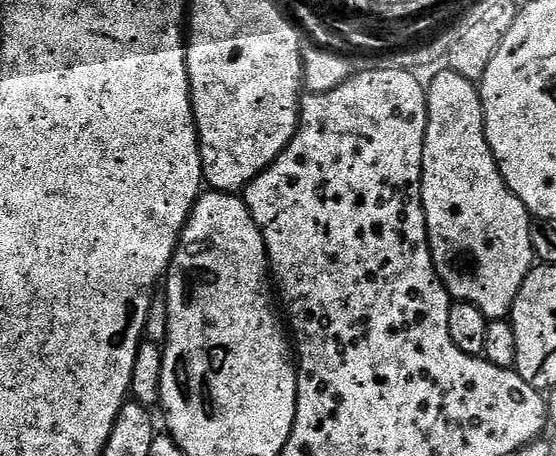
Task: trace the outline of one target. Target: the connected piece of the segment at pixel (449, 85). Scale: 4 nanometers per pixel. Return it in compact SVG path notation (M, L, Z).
M442 70L433 81L428 81L427 84L427 134L423 142L421 201L423 202L425 221L429 231L429 249L431 250L433 265L437 271L437 277L443 282L443 286L449 292L450 297L462 304L475 306L488 320L506 319L513 311L513 303L519 294L519 286L523 286L527 274L535 266L535 257L531 246L531 217L529 211L523 206L523 202L519 202L515 193L505 187L505 180L491 154L491 146L485 140L485 119L483 118L483 106L481 105L481 93L478 85L474 81L448 70Z

